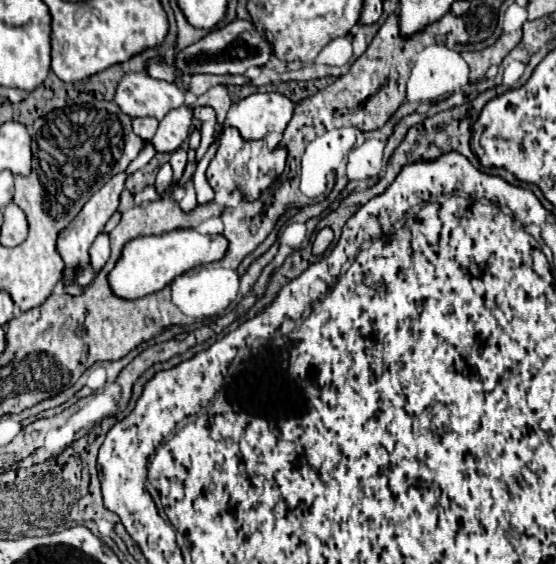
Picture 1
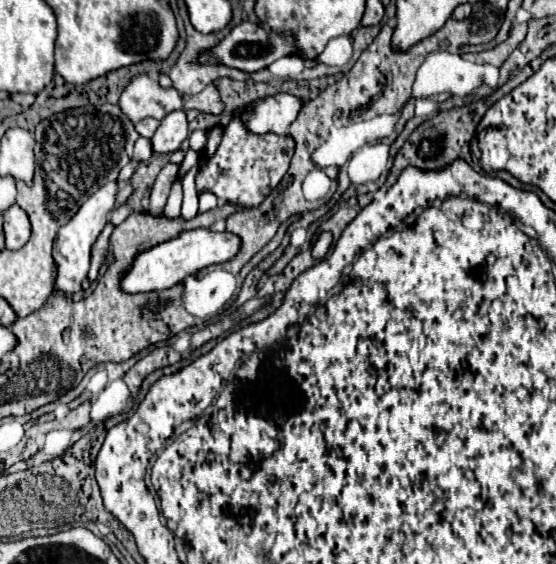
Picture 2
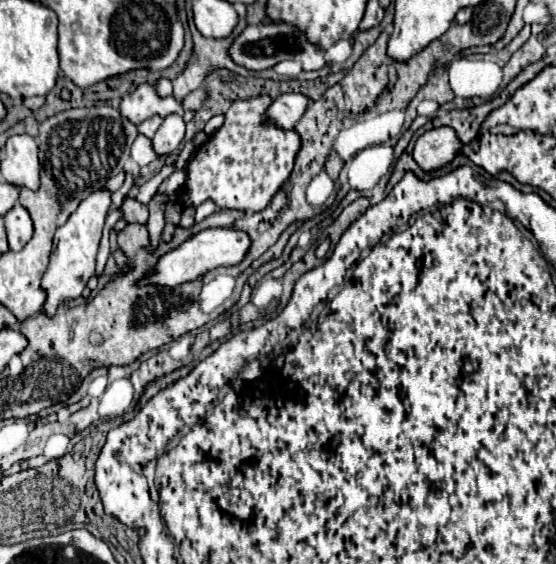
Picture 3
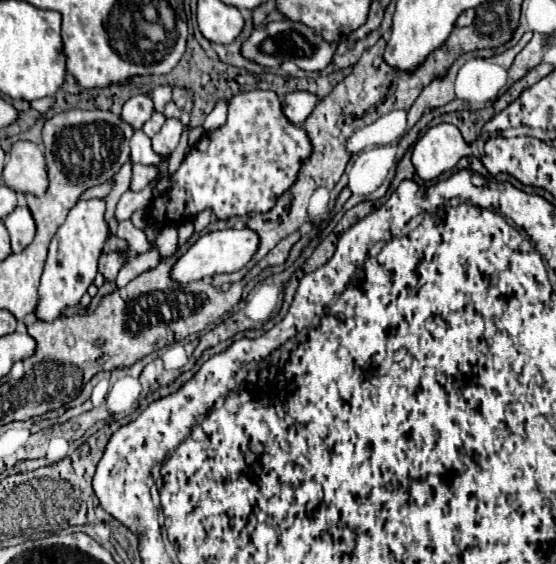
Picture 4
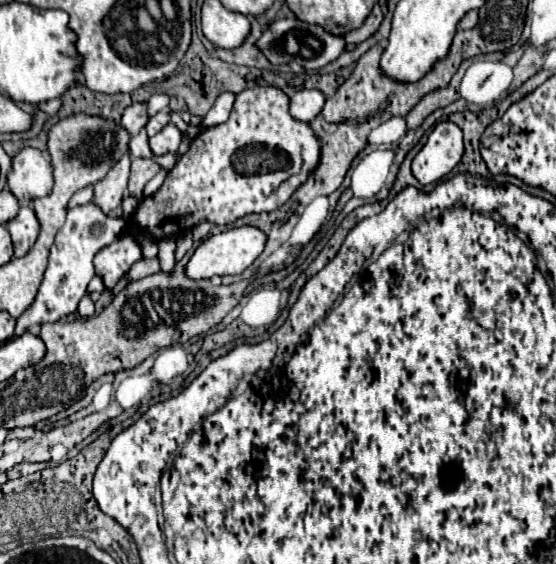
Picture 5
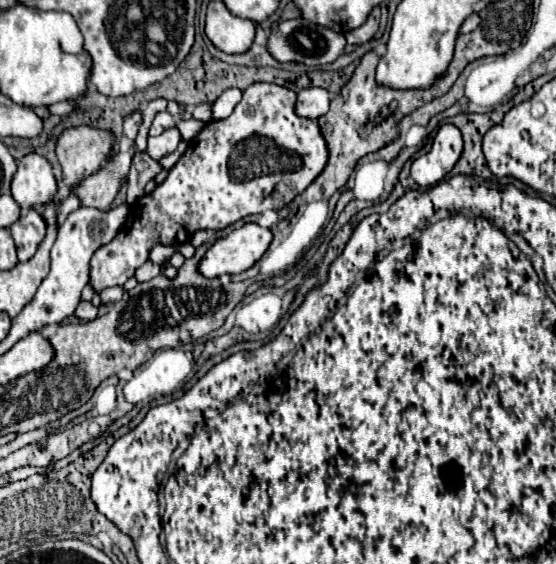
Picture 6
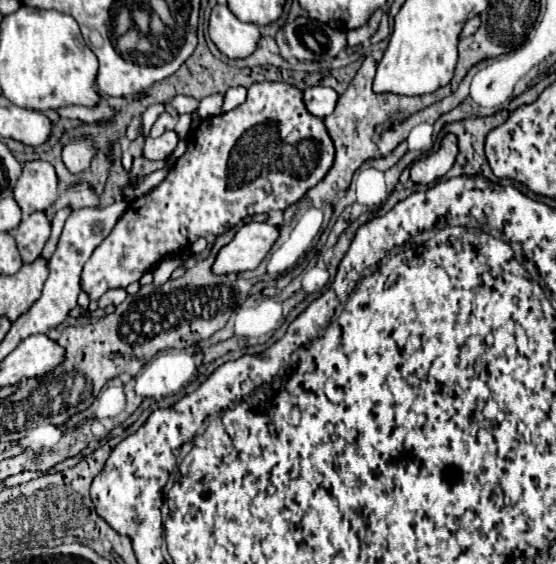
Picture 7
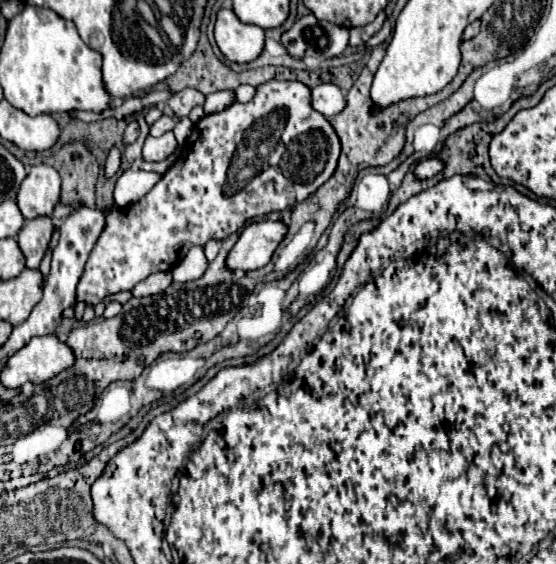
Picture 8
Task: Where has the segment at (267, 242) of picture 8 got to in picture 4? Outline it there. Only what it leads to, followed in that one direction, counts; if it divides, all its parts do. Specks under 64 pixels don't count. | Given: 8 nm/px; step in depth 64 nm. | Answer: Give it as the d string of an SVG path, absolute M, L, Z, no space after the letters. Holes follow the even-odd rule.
M226 228L226 230L206 232L196 242L192 242L182 256L176 258L176 262L172 264L172 270L170 270L170 280L188 284L194 280L210 278L214 274L236 272L252 258L256 248L258 248L258 236L256 236L256 232L252 232L248 228Z

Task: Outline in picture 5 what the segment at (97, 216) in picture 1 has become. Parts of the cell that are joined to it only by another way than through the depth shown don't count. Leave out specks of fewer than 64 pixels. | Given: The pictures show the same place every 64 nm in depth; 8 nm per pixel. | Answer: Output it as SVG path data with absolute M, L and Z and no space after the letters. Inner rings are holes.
M94 202L68 210L68 218L66 218L64 226L58 230L56 240L50 248L48 268L44 272L44 280L40 284L38 296L36 296L34 304L18 318L14 336L20 336L24 330L28 330L32 326L40 326L44 322L56 322L78 308L80 298L86 294L88 284L96 274L94 272L96 252L100 252L104 246L112 244L120 236L122 226L124 226L124 220L114 220L114 218L106 216L102 212L102 208Z

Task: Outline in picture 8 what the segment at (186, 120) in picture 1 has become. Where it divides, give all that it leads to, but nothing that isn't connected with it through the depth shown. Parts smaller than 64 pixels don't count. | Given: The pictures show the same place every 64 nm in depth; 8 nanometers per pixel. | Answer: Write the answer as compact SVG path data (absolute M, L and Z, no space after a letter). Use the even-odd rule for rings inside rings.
M166 132L164 136L158 136L158 138L148 136L144 150L142 150L142 156L144 156L144 160L158 162L158 160L168 158L174 150L176 150L176 138L172 132Z

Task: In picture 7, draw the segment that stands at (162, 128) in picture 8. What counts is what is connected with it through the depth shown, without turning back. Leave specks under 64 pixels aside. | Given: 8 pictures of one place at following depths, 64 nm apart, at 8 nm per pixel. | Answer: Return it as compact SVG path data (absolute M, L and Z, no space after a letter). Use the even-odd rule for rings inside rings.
M162 112L162 114L158 116L158 120L154 122L150 136L152 136L152 138L156 138L156 136L160 136L160 134L162 134L162 132L166 132L166 130L174 130L174 126L176 126L176 120L174 120L168 112Z

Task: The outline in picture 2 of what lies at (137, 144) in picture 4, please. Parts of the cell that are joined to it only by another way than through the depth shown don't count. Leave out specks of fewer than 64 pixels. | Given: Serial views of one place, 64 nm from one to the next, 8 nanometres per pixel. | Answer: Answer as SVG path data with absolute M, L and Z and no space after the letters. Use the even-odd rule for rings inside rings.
M136 142L134 146L134 158L146 162L152 156L152 144L150 142Z

